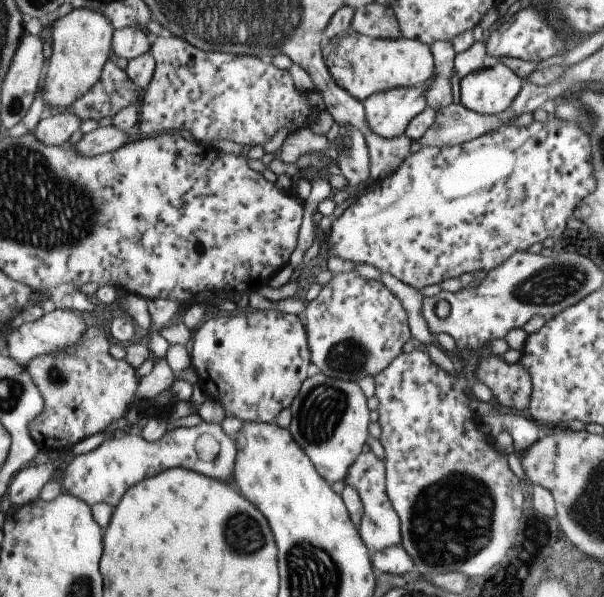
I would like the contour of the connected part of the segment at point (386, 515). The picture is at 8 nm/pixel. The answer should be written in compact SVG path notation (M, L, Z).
M363 451L355 456L344 475L344 484L352 487L362 505L362 514L356 530L369 553L396 546L401 541L399 520L386 494L385 474L384 463L372 452Z

